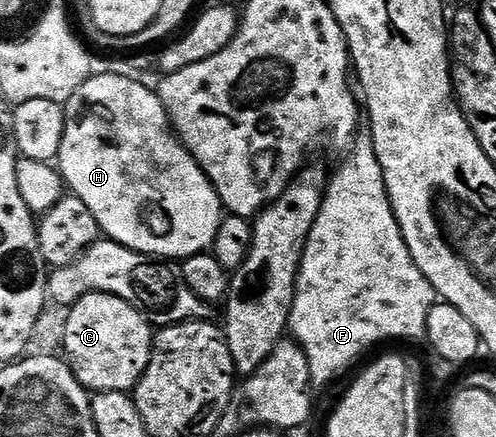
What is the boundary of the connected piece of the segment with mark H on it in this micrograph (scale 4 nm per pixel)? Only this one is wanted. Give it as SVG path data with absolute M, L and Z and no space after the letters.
M90 74L89 79L83 81L83 85L79 85L79 89L75 89L75 93L63 105L65 128L63 129L62 147L59 149L55 163L66 188L72 194L77 195L79 201L83 201L83 205L87 205L87 209L91 209L102 232L113 242L123 245L127 249L138 251L141 255L148 255L157 261L180 261L192 255L208 252L212 248L215 233L223 218L221 198L215 193L211 181L203 173L201 166L193 159L193 154L177 138L170 124L169 115L165 112L160 94L154 88L152 91L151 88L144 87L139 80L128 79L125 75L97 74Z

